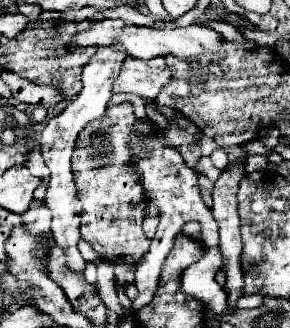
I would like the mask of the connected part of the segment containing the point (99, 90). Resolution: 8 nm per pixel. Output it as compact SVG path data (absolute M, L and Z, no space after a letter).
M96 46L96 54L92 56L92 60L84 66L84 72L82 72L82 92L68 104L68 108L50 118L48 124L42 128L42 134L40 134L40 148L42 148L42 156L44 156L44 162L46 166L50 168L50 180L48 180L48 190L46 190L46 204L48 208L52 210L52 216L54 216L54 238L56 242L64 248L66 256L68 256L68 268L70 270L76 270L76 272L82 272L84 270L84 264L86 260L80 256L76 244L80 240L80 226L76 226L78 222L78 214L82 210L78 198L76 198L76 188L74 188L74 178L72 178L72 170L70 170L70 158L72 158L72 152L74 152L74 142L76 142L76 136L78 132L92 120L100 118L104 112L106 112L106 106L108 106L108 100L112 96L112 82L116 80L118 72L120 72L120 66L126 58L126 52L120 52L116 48L102 48L102 46Z

